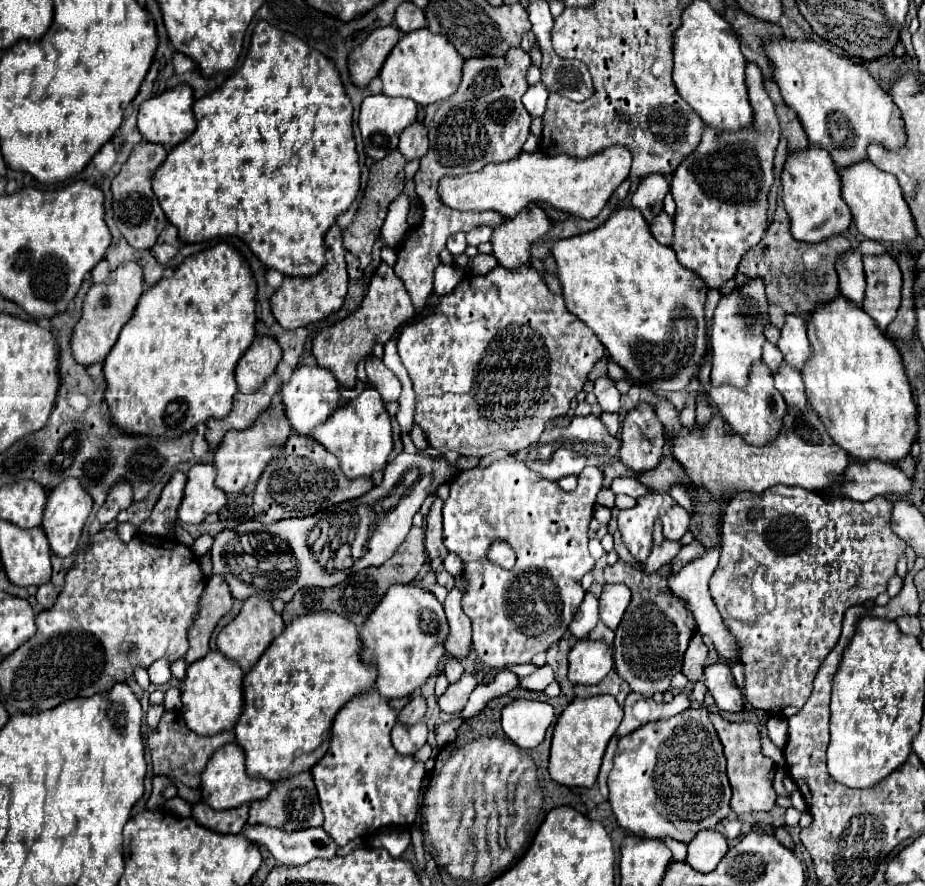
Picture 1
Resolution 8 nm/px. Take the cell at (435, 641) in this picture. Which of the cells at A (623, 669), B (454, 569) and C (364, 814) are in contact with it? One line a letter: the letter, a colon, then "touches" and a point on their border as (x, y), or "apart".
A: apart
B: apart
C: touches (381, 694)

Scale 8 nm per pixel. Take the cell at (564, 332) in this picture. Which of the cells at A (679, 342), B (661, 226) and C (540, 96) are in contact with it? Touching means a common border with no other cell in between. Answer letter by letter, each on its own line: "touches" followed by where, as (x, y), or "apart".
A: touches (585, 324)
B: apart
C: apart

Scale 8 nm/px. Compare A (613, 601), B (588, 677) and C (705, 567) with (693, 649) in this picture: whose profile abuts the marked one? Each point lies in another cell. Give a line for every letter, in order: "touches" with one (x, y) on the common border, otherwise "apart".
A: apart
B: apart
C: touches (701, 634)

